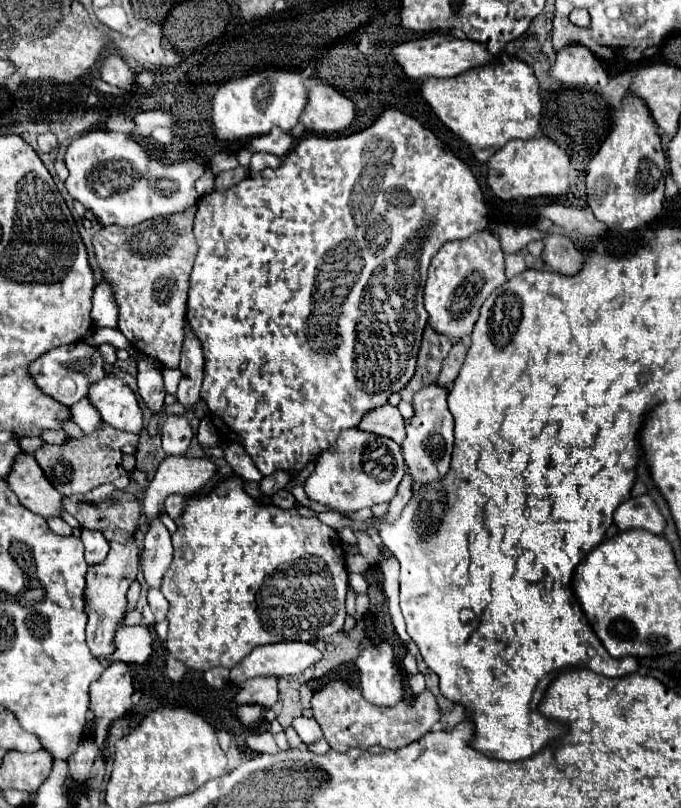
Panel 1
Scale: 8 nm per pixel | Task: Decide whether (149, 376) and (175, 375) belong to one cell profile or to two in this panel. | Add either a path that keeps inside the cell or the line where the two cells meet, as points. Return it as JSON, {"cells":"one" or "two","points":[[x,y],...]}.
{"cells":"two","points":[[160,370],[164,379],[164,386],[167,394]]}

